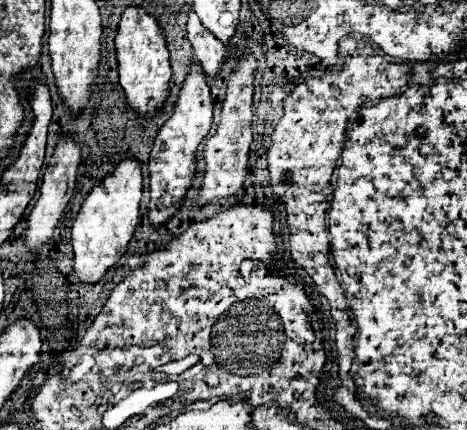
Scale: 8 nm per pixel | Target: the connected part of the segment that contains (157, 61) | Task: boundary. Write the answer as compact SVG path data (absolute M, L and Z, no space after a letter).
M130 5L124 9L118 33L116 33L116 57L118 57L118 71L120 71L120 85L126 93L128 105L136 109L140 115L154 115L160 109L168 95L168 81L172 75L170 69L170 53L166 47L164 31L144 7Z

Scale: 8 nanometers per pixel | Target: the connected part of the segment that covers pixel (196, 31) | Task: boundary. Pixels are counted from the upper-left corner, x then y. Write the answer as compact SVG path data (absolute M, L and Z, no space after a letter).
M188 9L188 39L194 47L194 59L204 67L206 75L214 77L220 71L220 63L226 57L226 45L220 43L204 25L200 23L196 11Z

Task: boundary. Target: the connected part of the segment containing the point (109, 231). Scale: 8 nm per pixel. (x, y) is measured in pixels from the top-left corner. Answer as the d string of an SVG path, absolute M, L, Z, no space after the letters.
M134 157L118 161L110 175L100 179L84 199L80 215L72 225L74 273L82 283L98 283L100 277L126 253L128 241L138 223L138 207L142 197L142 171Z

